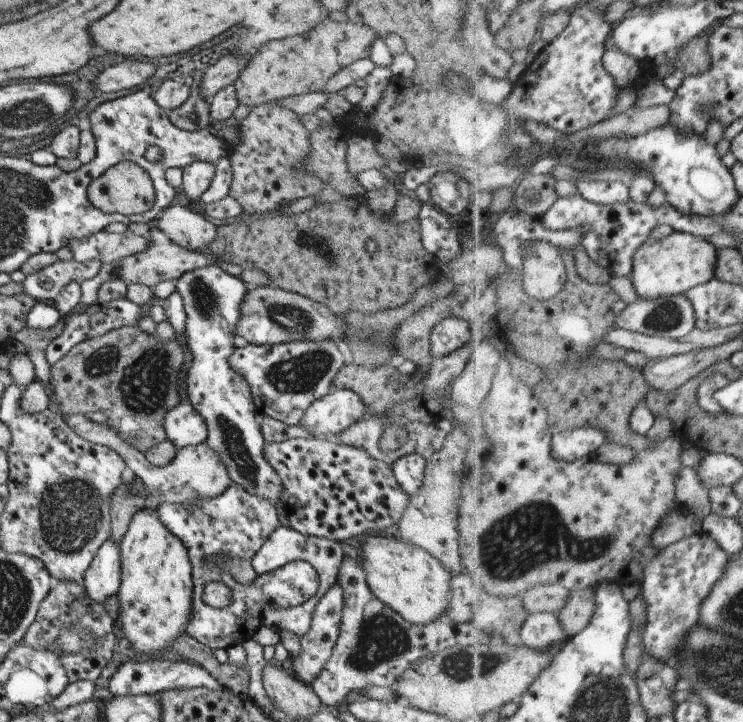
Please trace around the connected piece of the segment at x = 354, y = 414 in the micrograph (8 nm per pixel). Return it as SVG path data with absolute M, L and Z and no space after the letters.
M334 388L308 407L301 424L312 437L336 439L355 422L367 417L367 408L358 393Z

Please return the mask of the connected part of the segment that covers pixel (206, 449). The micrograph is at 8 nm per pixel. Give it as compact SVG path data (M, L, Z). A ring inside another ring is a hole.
M50 403L49 408L59 412L78 436L90 442L104 445L115 450L130 467L135 476L142 479L150 496L159 503L200 504L221 495L231 486L231 478L227 468L221 463L219 456L205 442L196 446L181 448L180 452L163 467L155 467L148 462L145 453L132 443L125 441L108 423L97 423L84 414L70 415L62 413L58 407Z

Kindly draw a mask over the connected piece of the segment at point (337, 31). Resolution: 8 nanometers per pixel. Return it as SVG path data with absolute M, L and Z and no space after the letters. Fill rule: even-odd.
M326 17L307 32L264 43L249 58L233 84L240 103L255 107L296 94L321 91L337 72L353 62L369 58L377 32L356 21L337 22Z

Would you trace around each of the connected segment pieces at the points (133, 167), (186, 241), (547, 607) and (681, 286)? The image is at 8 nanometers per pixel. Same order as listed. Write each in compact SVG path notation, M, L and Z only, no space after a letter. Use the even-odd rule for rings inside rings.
M122 161L110 167L90 183L86 192L91 203L105 213L137 215L151 209L155 201L153 180L141 166L132 161Z
M171 205L154 224L189 251L204 251L217 237L217 226L183 205Z
M540 585L524 596L526 608L531 614L554 613L561 616L571 599L571 591L564 585Z
M675 231L661 240L651 238L635 256L635 270L631 278L638 296L657 299L686 295L693 288L710 283L717 276L720 252L706 237L692 233Z

